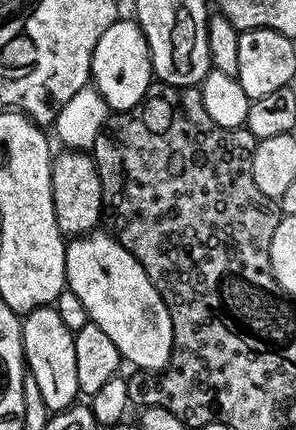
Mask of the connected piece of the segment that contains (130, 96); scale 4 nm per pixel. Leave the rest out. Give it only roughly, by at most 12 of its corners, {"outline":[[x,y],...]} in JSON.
{"outline":[[117,18],[94,45],[91,82],[112,113],[153,86],[142,29]]}

